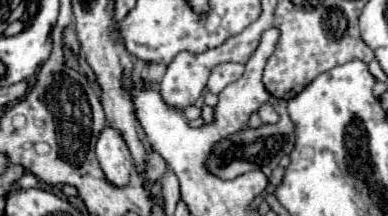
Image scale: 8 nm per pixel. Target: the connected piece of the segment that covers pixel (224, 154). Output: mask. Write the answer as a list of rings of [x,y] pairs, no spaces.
[[[272,97],[270,103],[276,107],[280,121],[274,125],[262,125],[258,129],[244,129],[240,133],[234,133],[234,135],[222,139],[218,145],[214,145],[210,157],[206,159],[206,167],[210,169],[210,173],[214,173],[220,179],[234,179],[242,173],[260,169],[270,177],[270,173],[278,167],[280,159],[294,149],[294,123],[288,117],[284,101]]]

